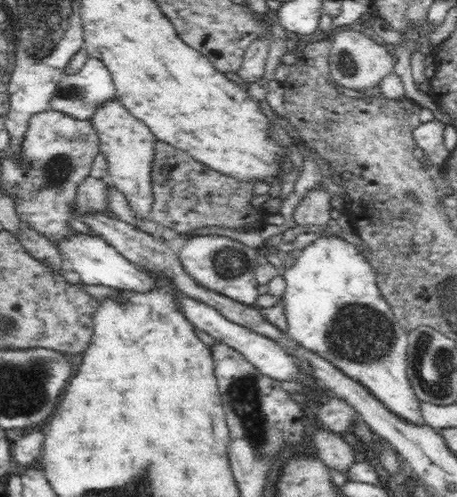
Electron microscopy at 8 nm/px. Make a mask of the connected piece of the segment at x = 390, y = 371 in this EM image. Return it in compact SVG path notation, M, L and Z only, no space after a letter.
M333 233L329 236L319 236L314 243L296 254L295 263L285 269L283 278L286 288L281 305L286 315L287 337L333 364L346 377L358 381L398 418L410 424L425 424L420 413L421 400L414 394L406 374L407 334L402 329L398 315L390 309L380 293L376 285L375 270L359 251L359 247L349 244Z

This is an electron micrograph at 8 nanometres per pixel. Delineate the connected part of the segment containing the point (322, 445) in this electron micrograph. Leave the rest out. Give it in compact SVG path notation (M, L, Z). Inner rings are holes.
M320 428L313 435L317 456L327 467L346 475L350 466L356 463L354 450L350 445L328 429Z

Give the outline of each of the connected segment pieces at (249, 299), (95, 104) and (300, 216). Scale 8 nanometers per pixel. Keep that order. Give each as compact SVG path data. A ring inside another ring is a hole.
M194 236L186 241L182 246L179 256L181 266L188 275L194 277L196 284L208 290L214 290L232 300L237 300L239 303L254 306L258 294L258 284L254 280L254 267L256 262L256 249L245 246L244 244L227 238L226 236Z
M88 56L78 72L66 75L62 80L62 88L68 86L74 88L76 94L56 94L49 109L74 119L90 120L101 105L118 100L110 71L98 58Z
M310 189L298 203L292 219L298 226L326 225L330 220L330 194L326 189Z

